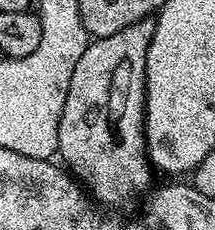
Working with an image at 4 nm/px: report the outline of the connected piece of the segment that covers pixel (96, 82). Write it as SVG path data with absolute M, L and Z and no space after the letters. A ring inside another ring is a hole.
M146 17L132 23L132 27L124 27L124 31L116 31L116 35L91 40L84 55L80 55L80 63L76 63L76 71L72 71L72 83L68 83L68 99L64 99L58 128L57 156L63 157L65 168L99 202L114 205L133 189L145 190L151 184L144 110L146 60L154 22L154 17Z

